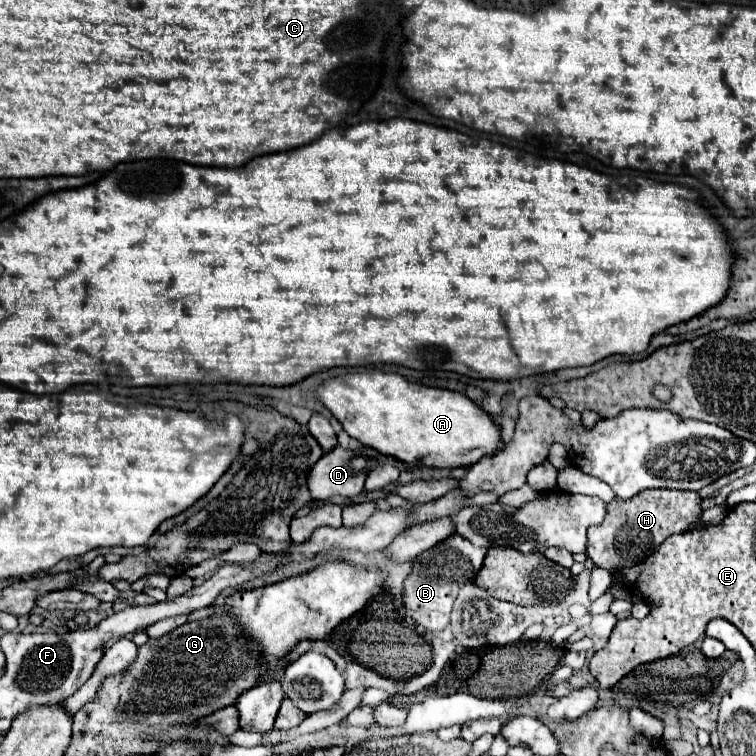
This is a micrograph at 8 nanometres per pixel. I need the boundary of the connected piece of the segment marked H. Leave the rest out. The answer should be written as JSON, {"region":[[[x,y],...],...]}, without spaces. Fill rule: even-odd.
{"region":[[[642,490],[630,500],[614,498],[606,508],[606,518],[598,526],[588,530],[588,550],[586,554],[592,562],[606,570],[630,568],[638,562],[644,562],[668,536],[684,532],[690,524],[700,520],[700,496],[698,492],[682,490]]]}

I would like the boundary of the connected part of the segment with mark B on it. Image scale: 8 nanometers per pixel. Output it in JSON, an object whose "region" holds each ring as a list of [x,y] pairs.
{"region":[[[452,534],[448,536],[446,540],[442,540],[438,546],[432,546],[430,550],[422,552],[416,560],[414,560],[414,568],[412,572],[408,574],[406,582],[404,582],[404,594],[402,594],[402,602],[404,602],[404,614],[406,614],[406,620],[408,622],[414,622],[416,626],[422,626],[426,630],[432,630],[432,632],[442,632],[448,622],[450,622],[450,610],[452,610],[452,604],[454,604],[454,598],[458,596],[458,590],[466,584],[466,582],[472,582],[474,576],[478,574],[478,570],[482,568],[482,562],[484,562],[484,556],[486,556],[486,550],[488,548],[476,548],[472,546],[466,538],[462,538],[460,534]]]}

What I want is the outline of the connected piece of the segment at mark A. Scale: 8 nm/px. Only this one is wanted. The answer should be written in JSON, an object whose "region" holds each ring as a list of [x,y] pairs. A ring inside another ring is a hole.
{"region":[[[368,370],[338,376],[318,388],[318,398],[352,438],[412,466],[470,468],[504,444],[498,422],[464,394],[412,384],[398,374]]]}

